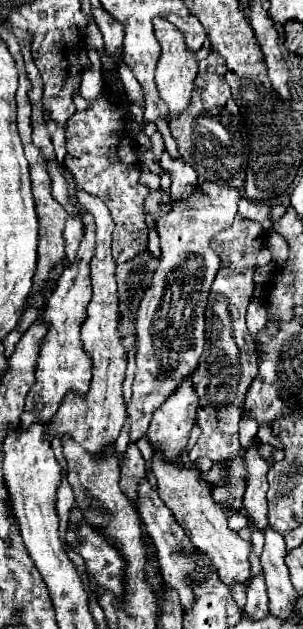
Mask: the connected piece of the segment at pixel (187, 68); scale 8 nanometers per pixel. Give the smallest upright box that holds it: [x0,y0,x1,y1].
[154,17,198,115]

